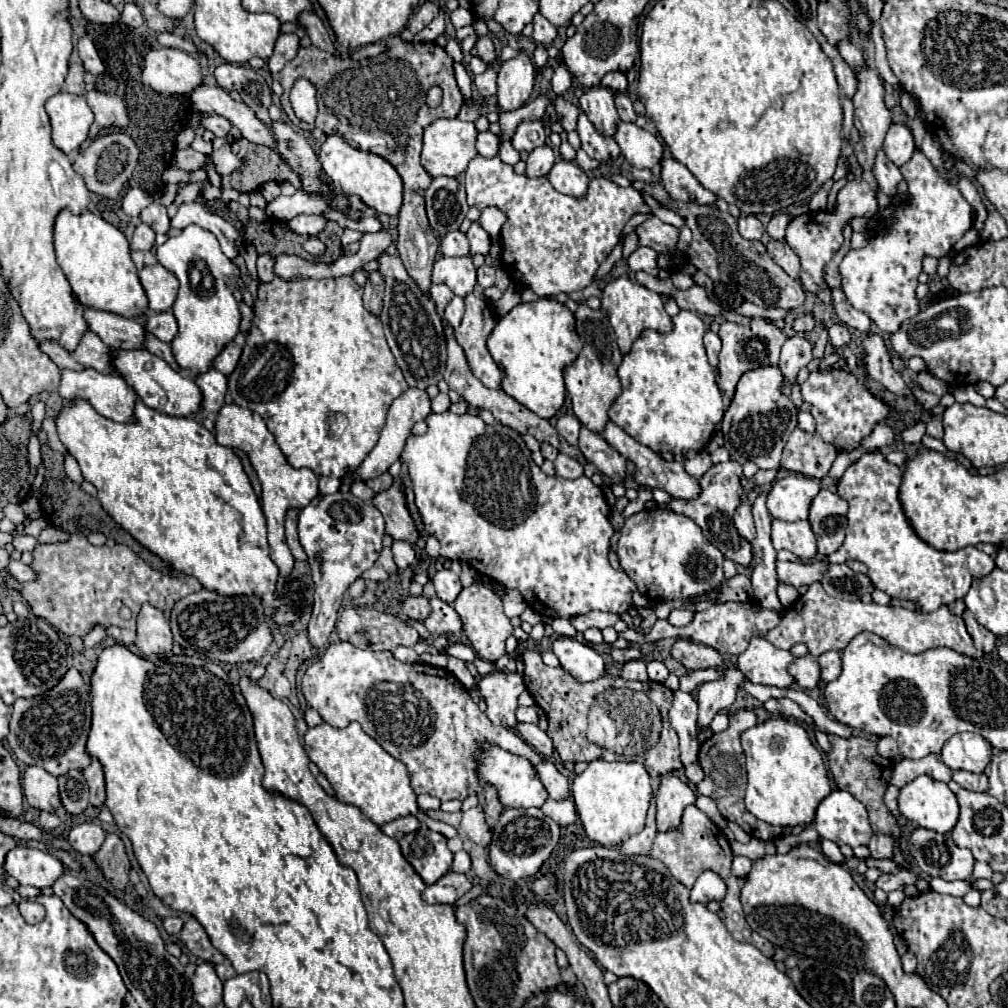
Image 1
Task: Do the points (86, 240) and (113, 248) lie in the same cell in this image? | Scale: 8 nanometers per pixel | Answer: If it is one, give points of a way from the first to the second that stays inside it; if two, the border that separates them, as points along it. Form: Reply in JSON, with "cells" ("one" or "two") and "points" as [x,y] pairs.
{"cells":"one","points":[[98,250]]}

